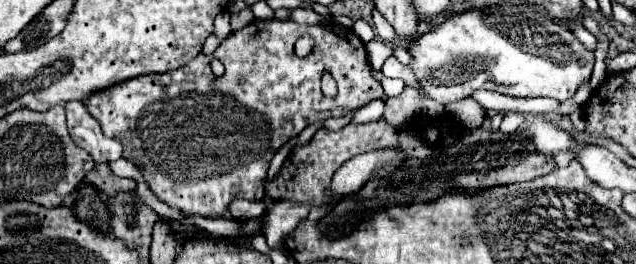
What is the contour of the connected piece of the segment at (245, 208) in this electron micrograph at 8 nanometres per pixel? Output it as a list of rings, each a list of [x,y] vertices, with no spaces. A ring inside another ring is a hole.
[[[235,198],[235,202],[231,202],[231,206],[229,206],[232,218],[237,221],[247,221],[250,218],[259,217],[265,209],[263,201],[250,201],[243,198]]]

